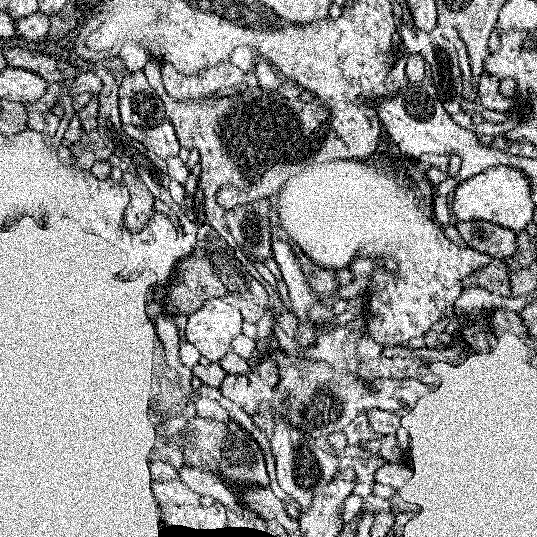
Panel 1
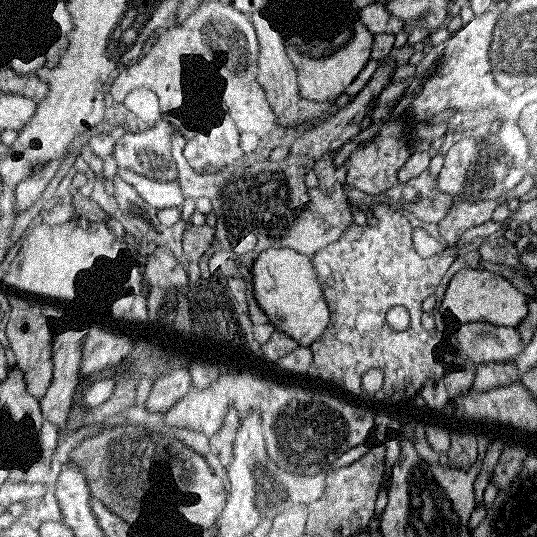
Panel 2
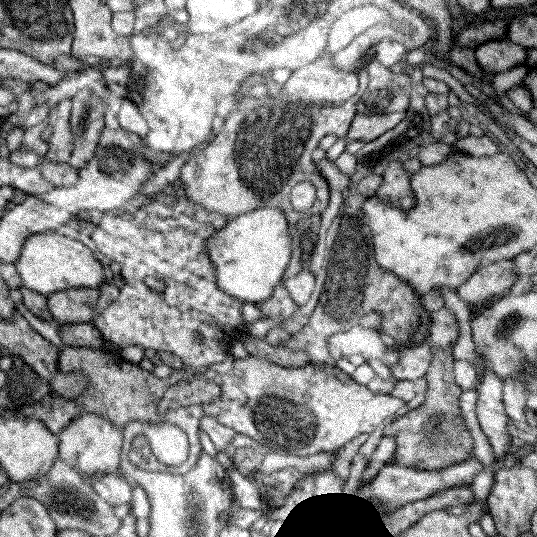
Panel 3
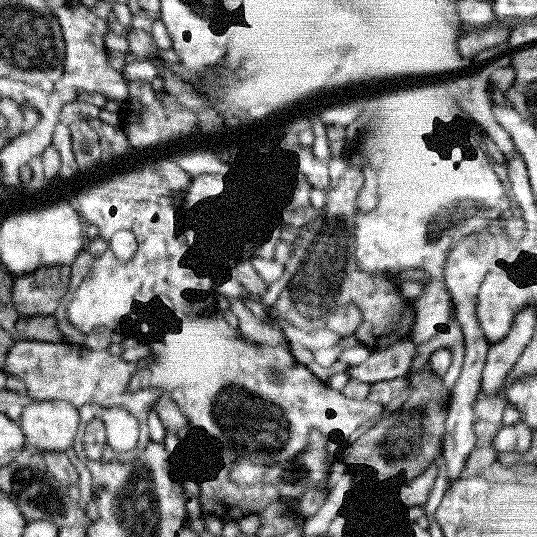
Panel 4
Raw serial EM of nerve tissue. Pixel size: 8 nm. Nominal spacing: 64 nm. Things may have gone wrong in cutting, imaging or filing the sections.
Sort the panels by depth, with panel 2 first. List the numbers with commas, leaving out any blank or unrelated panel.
2, 4, 3, 1

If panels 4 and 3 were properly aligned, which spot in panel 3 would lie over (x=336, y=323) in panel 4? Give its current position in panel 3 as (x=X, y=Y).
(x=366, y=321)

